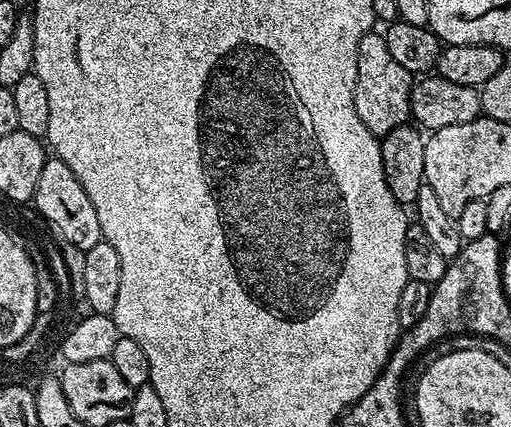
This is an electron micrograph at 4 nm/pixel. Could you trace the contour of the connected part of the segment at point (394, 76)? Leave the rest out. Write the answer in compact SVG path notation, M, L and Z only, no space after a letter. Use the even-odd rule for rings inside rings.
M383 32L366 33L362 43L358 43L358 75L354 91L354 107L358 111L358 119L366 123L366 127L375 135L382 138L400 125L409 124L410 94L414 84L414 74L406 71L390 56L386 47Z

